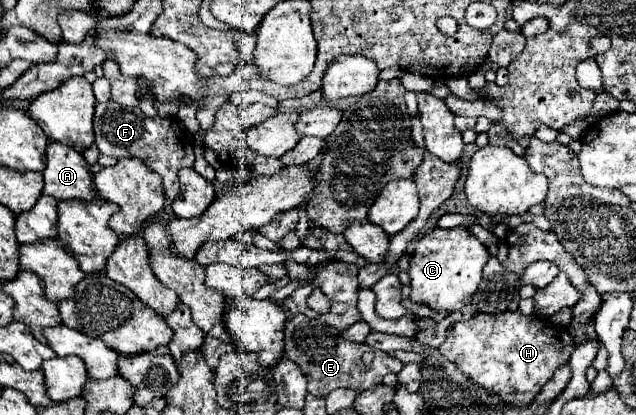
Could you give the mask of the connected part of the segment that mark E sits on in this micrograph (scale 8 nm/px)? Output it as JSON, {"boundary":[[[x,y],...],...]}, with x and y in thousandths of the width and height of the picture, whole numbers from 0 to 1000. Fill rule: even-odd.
{"boundary":[[[469,757],[450,776],[447,790],[447,858],[469,877],[469,887],[484,911],[484,945],[494,954],[516,954],[528,935],[550,935],[563,949],[601,925],[610,896],[629,896],[632,872],[607,848],[591,848],[575,829],[547,824],[522,786],[506,786],[503,776],[487,776],[484,761]]]}

